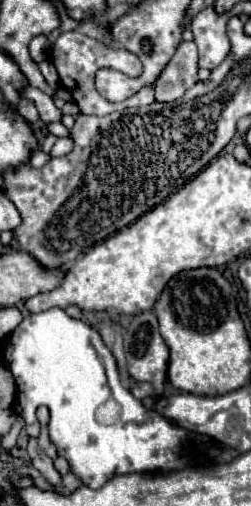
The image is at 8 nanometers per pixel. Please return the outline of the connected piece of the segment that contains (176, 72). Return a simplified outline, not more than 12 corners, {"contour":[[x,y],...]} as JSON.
{"contour":[[183,41],[155,83],[173,103],[197,81],[197,47]]}

